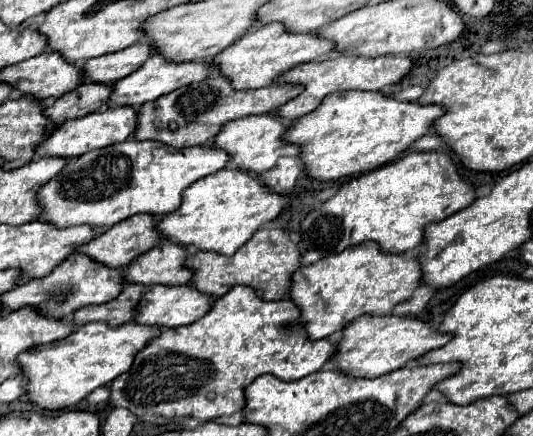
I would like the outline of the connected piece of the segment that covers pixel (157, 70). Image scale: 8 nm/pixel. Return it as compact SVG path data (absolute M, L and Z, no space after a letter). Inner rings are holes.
M153 55L137 71L133 71L131 75L113 83L113 91L111 91L111 97L107 101L107 107L125 107L125 105L139 107L141 103L155 101L161 95L167 95L179 87L203 81L209 75L217 75L217 69L209 63L165 63L165 59L161 55Z

